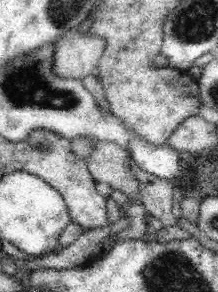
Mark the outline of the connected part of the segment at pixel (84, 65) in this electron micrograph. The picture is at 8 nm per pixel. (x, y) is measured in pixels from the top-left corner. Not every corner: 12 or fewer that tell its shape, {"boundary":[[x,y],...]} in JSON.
{"boundary":[[73,29],[54,43],[57,79],[95,73],[104,41]]}

